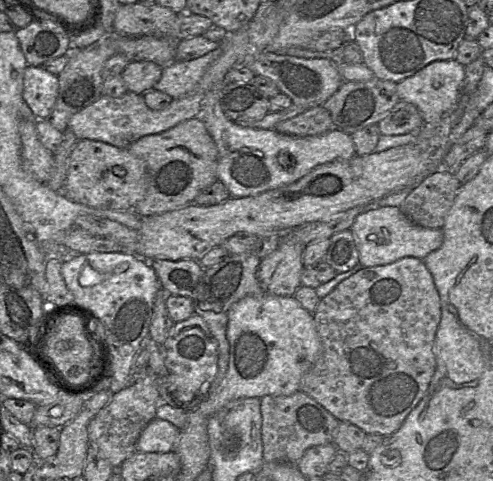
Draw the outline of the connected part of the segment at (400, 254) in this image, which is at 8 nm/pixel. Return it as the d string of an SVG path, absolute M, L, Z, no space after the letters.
M370 206L363 210L349 229L359 253L359 263L366 267L391 264L402 258L424 259L443 243L442 229L427 229L413 223L399 207Z

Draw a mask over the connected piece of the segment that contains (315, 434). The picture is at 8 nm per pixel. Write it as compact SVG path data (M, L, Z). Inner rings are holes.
M302 390L288 396L263 396L260 401L261 438L265 463L296 464L308 448L333 442L339 421Z

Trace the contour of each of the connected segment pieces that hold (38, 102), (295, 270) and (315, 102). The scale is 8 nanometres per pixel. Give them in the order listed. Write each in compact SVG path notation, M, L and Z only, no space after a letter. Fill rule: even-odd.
M28 65L23 76L23 100L36 118L48 119L58 96L59 79L40 66Z
M280 244L261 260L257 279L265 290L277 296L293 296L301 286L300 278L304 268L302 254L305 245Z
M265 50L251 58L246 67L252 70L255 76L271 79L280 92L291 99L292 104L307 110L322 106L342 85L344 80L337 65L337 62L330 59L302 58Z

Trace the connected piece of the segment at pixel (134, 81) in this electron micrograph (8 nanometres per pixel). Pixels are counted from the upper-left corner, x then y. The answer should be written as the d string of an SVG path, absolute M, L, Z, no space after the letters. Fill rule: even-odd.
M131 61L121 73L129 92L144 94L154 89L162 75L163 66L151 61Z

